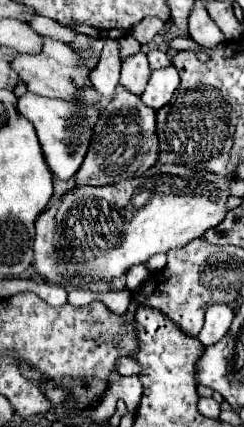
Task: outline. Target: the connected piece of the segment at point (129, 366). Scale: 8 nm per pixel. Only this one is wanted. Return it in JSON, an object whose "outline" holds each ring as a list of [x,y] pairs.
{"outline":[[[125,357],[125,359],[119,359],[119,361],[117,361],[117,371],[119,371],[119,375],[137,375],[139,369],[141,369],[141,367],[139,367],[137,361],[131,359],[131,357]]]}

